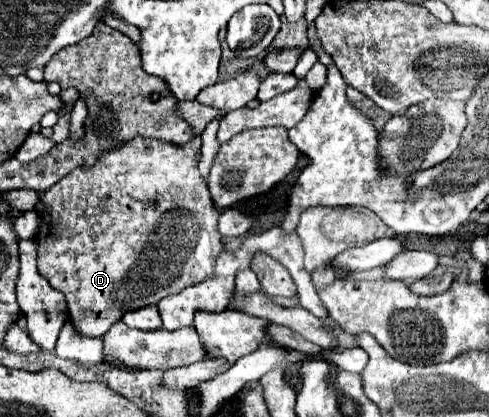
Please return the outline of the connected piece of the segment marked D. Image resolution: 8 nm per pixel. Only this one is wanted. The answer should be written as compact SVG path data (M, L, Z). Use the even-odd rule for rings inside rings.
M135 138L131 142L127 142L125 146L121 146L119 150L111 150L109 154L105 154L95 166L91 168L75 168L73 172L69 172L65 178L61 178L55 186L51 186L47 192L43 192L43 204L47 206L45 212L39 214L41 222L39 222L39 230L35 236L37 242L37 272L47 278L47 282L63 292L65 300L67 300L67 308L69 308L69 318L73 318L75 328L85 334L85 336L103 336L113 322L121 320L121 316L127 310L135 310L135 308L143 308L143 306L151 306L157 304L161 298L171 296L183 288L187 288L187 284L199 284L203 280L207 280L207 276L211 276L213 268L215 268L215 256L219 256L219 252L223 252L223 242L221 236L217 232L217 210L213 208L213 200L209 194L207 184L203 182L199 170L197 170L197 160L195 154L199 150L201 140L193 140L185 146L173 146L167 144L163 140L153 140L153 138Z

